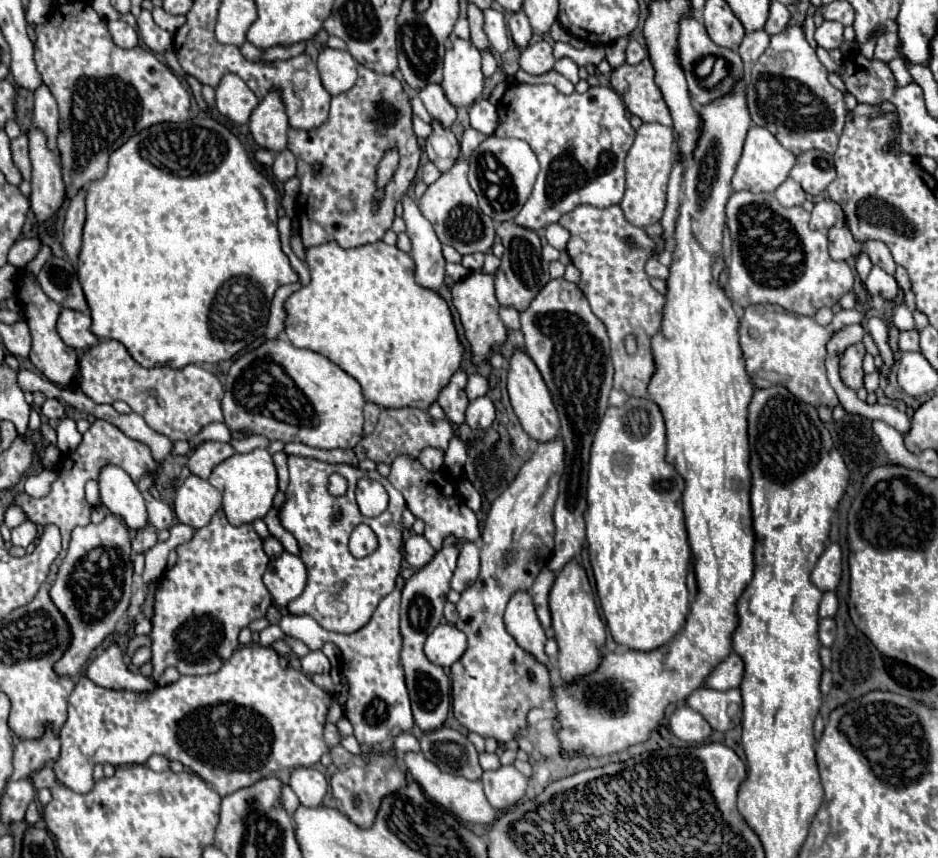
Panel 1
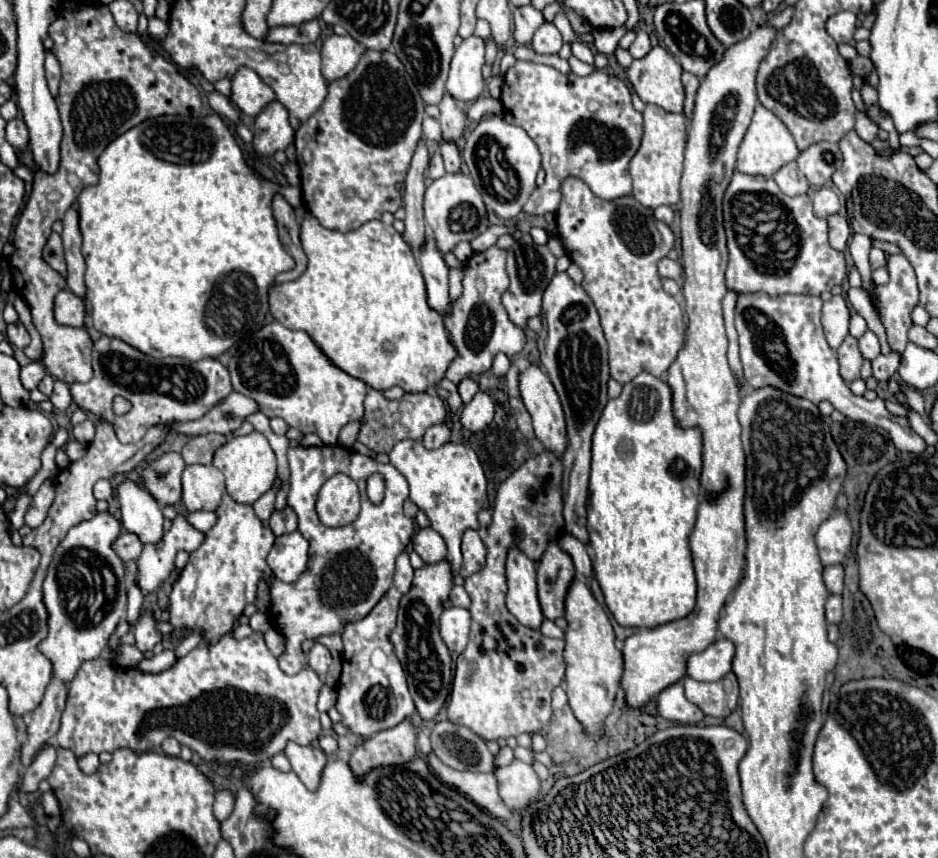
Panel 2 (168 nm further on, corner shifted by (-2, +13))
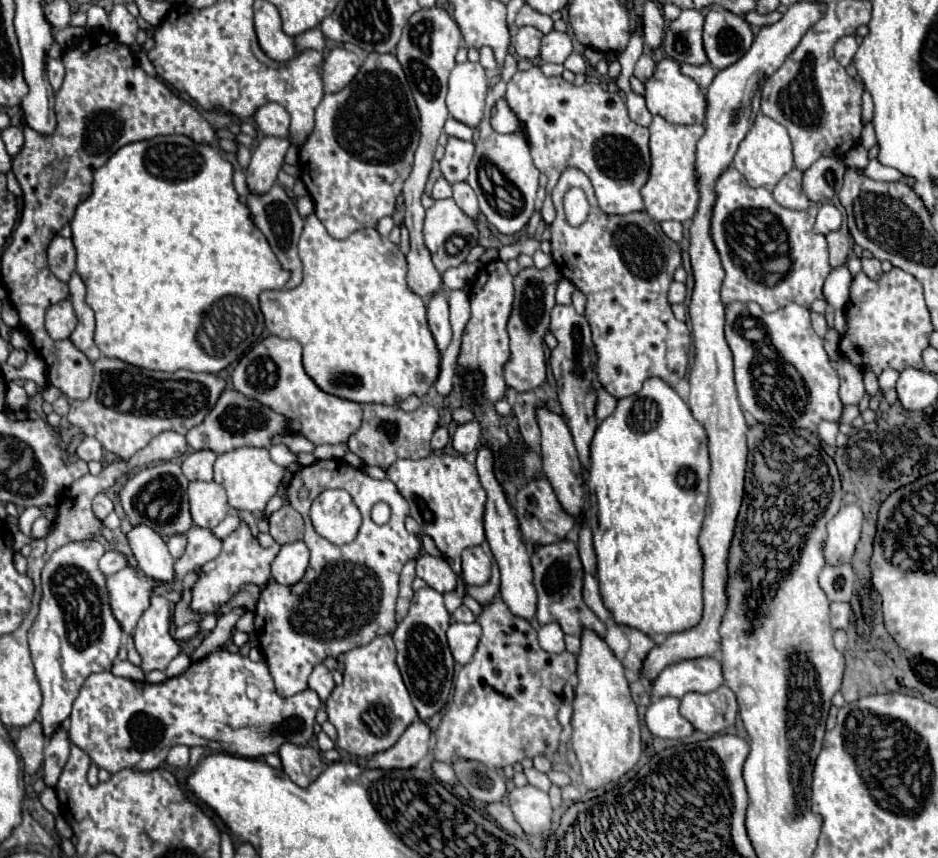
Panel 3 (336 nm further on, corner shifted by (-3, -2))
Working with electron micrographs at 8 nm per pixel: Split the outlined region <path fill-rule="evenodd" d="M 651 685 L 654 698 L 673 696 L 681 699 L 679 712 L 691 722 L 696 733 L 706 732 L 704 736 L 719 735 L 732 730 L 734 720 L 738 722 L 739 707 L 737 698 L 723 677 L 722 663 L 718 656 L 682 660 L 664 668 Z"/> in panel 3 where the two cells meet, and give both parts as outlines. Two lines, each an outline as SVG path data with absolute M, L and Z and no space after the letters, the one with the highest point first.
M718 656L682 660L664 668L651 683L654 698L673 696L682 699L689 692L707 694L725 684Z
M726 683L707 694L687 693L681 699L679 712L691 722L696 733L706 732L704 736L728 732L734 720L739 720L737 698Z

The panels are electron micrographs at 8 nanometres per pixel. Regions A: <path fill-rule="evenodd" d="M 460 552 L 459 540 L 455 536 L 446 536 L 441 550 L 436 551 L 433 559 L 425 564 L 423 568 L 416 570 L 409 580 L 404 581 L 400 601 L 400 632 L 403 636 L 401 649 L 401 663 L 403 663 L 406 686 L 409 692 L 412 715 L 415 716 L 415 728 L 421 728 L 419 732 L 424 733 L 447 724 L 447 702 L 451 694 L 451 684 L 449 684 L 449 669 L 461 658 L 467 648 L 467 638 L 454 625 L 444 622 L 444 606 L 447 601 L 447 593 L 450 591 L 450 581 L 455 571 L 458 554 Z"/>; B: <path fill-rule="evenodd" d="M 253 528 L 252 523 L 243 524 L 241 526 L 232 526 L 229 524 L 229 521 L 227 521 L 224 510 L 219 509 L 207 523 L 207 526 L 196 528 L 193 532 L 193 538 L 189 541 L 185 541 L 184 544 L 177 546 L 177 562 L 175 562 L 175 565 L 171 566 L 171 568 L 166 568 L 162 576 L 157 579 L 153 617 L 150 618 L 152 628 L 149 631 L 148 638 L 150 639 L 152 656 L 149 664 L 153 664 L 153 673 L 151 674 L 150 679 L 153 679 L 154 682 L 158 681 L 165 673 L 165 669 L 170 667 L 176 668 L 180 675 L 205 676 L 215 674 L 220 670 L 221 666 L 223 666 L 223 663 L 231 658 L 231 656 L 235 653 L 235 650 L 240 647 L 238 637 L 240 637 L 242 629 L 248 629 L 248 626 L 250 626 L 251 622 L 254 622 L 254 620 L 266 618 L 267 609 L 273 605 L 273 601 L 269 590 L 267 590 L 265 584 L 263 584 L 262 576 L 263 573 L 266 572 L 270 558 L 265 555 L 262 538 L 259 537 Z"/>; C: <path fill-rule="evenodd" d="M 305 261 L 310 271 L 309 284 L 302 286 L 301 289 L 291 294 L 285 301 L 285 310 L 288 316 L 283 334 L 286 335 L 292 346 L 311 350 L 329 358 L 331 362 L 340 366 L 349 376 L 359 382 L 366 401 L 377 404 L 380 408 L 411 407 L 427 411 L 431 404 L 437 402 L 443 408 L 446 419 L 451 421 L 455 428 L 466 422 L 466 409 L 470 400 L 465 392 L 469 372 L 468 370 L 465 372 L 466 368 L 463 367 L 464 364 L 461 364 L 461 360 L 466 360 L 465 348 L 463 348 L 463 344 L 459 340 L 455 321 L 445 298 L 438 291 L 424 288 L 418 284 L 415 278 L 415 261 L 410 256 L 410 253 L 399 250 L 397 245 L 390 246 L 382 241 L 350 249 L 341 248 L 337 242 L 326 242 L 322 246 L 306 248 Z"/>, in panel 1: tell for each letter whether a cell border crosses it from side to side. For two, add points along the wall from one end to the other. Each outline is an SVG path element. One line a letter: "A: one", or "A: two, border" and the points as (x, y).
A: two, border (443, 621), (426, 636), (423, 642), (423, 653), (431, 662), (441, 665), (447, 670)
B: one
C: two, border (463, 367), (450, 378), (446, 386), (438, 394), (436, 401)

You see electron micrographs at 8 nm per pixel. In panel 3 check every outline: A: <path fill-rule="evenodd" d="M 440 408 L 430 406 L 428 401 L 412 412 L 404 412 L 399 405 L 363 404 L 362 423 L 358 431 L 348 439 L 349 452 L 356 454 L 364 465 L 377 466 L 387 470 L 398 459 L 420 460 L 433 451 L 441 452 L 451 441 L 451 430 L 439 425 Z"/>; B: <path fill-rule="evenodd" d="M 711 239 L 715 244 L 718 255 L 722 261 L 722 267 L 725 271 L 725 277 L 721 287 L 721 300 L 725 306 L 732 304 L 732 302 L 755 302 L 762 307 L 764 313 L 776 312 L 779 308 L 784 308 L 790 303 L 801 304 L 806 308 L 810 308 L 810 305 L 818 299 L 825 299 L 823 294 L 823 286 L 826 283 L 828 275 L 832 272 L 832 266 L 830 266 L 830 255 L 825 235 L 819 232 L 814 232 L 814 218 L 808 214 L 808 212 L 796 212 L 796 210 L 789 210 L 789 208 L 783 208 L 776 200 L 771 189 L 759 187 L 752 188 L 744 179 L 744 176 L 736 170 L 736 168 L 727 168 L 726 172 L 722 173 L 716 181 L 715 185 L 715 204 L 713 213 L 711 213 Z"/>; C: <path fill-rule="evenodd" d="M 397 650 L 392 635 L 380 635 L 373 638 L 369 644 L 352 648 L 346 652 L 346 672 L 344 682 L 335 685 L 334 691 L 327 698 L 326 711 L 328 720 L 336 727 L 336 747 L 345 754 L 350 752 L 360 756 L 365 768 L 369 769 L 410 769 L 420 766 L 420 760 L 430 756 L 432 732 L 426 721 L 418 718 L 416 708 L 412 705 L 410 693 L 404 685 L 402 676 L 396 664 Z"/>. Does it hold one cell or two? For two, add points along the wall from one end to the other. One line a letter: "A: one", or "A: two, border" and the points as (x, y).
A: two, border (439, 425), (430, 439), (430, 449), (432, 451)
B: one
C: two, border (417, 717), (391, 746), (369, 755), (363, 761)

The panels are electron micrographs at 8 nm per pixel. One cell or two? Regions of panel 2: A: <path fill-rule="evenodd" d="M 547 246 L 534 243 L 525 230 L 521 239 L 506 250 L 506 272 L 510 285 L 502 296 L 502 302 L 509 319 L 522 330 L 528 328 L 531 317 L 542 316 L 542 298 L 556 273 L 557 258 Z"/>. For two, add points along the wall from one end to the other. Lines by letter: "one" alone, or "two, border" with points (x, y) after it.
A: one

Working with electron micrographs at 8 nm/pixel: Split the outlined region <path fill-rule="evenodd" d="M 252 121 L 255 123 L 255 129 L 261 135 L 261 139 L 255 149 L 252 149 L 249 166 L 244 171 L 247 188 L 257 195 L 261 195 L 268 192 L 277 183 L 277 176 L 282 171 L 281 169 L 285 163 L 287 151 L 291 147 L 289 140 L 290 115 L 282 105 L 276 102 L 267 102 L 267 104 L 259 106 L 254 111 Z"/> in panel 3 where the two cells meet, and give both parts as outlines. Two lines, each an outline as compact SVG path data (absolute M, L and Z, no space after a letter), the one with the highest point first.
M267 102L254 111L252 117L255 129L261 136L289 138L290 115L282 105Z
M261 136L255 149L251 151L249 166L244 169L250 191L261 195L274 187L290 147L289 138Z

